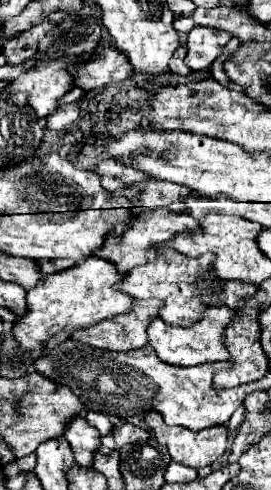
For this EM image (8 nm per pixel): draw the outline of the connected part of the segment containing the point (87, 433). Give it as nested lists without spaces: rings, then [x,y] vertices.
[[[76,415],[66,423],[64,439],[70,443],[74,461],[80,467],[92,465],[92,455],[98,451],[98,437],[100,433],[92,425],[88,425],[82,415]]]

